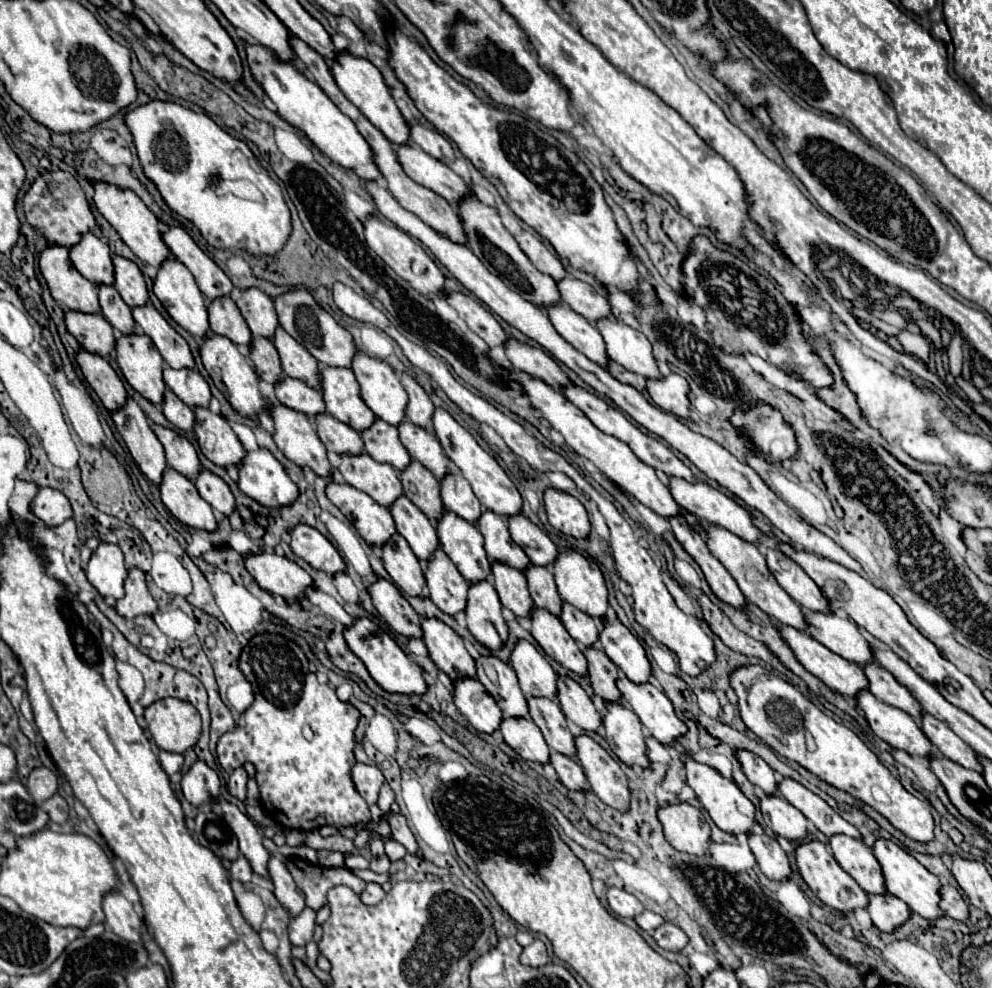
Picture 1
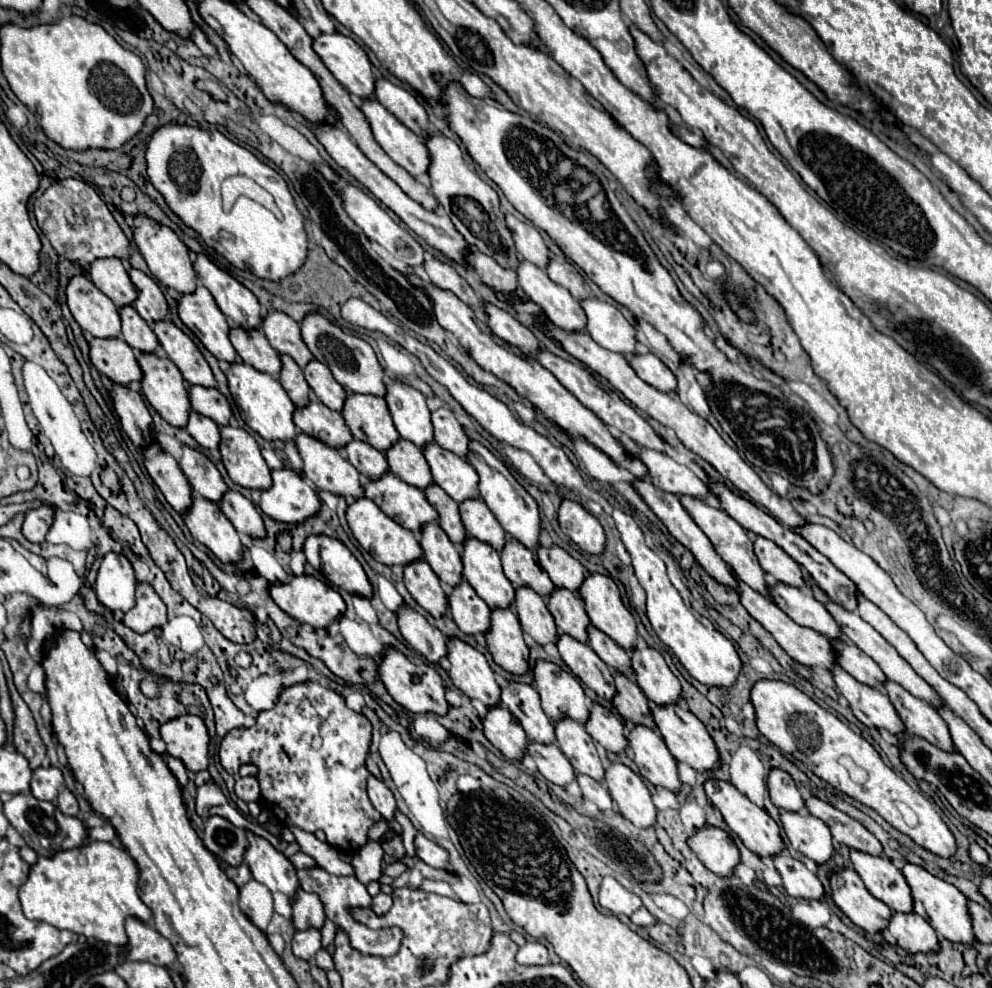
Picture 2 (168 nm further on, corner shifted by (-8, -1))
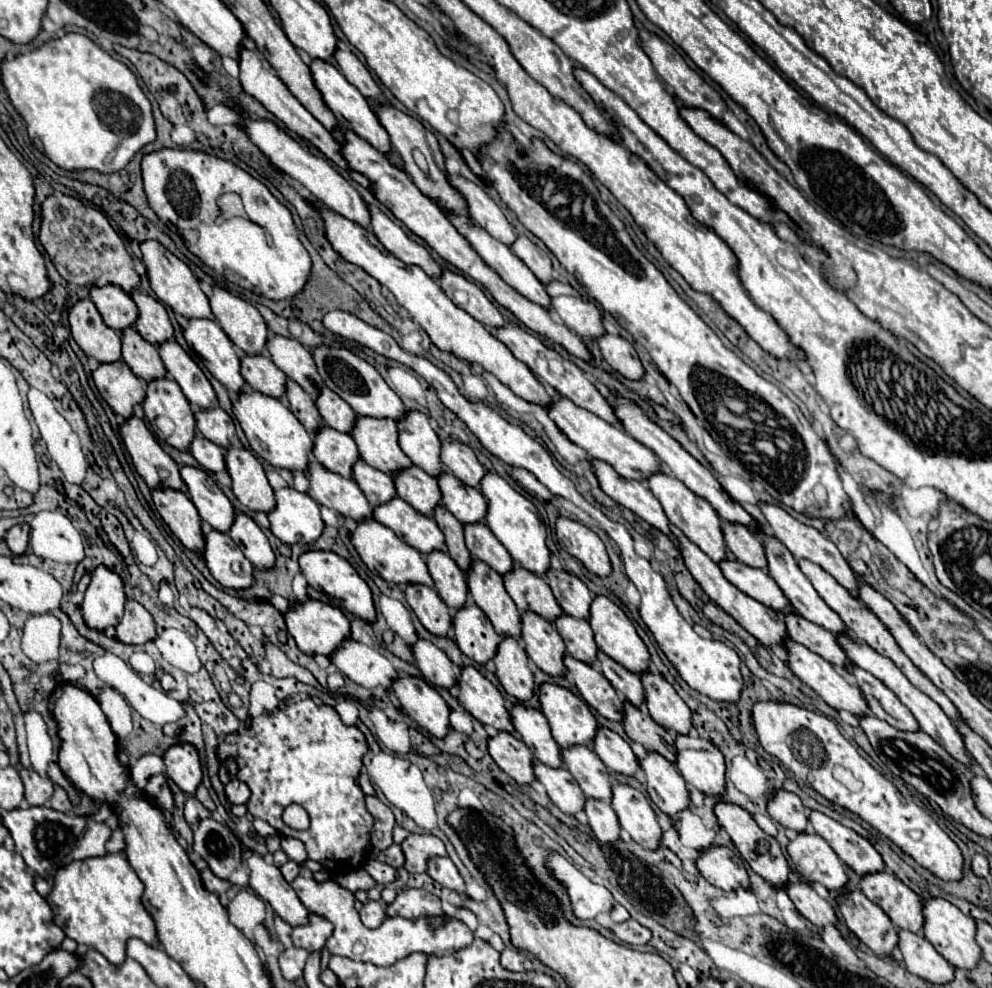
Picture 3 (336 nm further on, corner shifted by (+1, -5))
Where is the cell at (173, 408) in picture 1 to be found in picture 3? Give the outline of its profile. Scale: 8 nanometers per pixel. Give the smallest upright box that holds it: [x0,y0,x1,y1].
[190,435,224,471]

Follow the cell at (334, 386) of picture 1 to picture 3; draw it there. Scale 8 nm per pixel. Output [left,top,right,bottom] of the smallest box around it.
[350,415,412,473]

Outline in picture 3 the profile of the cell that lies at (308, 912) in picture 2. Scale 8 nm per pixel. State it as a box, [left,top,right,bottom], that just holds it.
[292,913,332,951]

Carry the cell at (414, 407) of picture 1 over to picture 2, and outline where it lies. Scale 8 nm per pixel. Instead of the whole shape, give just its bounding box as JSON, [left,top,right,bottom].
[431,407,469,459]

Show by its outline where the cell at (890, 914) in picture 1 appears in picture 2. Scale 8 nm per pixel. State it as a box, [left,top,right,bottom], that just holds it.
[889,913,939,955]

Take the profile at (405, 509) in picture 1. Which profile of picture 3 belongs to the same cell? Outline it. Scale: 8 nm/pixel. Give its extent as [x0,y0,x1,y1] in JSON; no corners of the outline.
[426,551,468,609]

